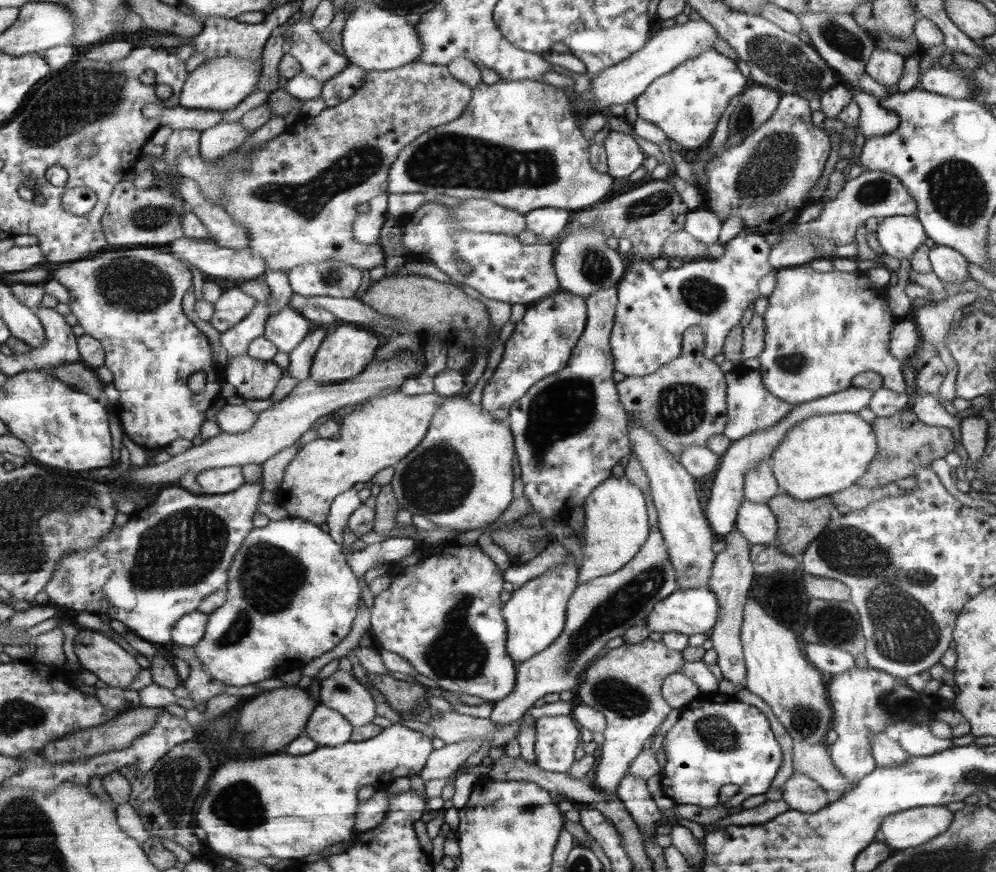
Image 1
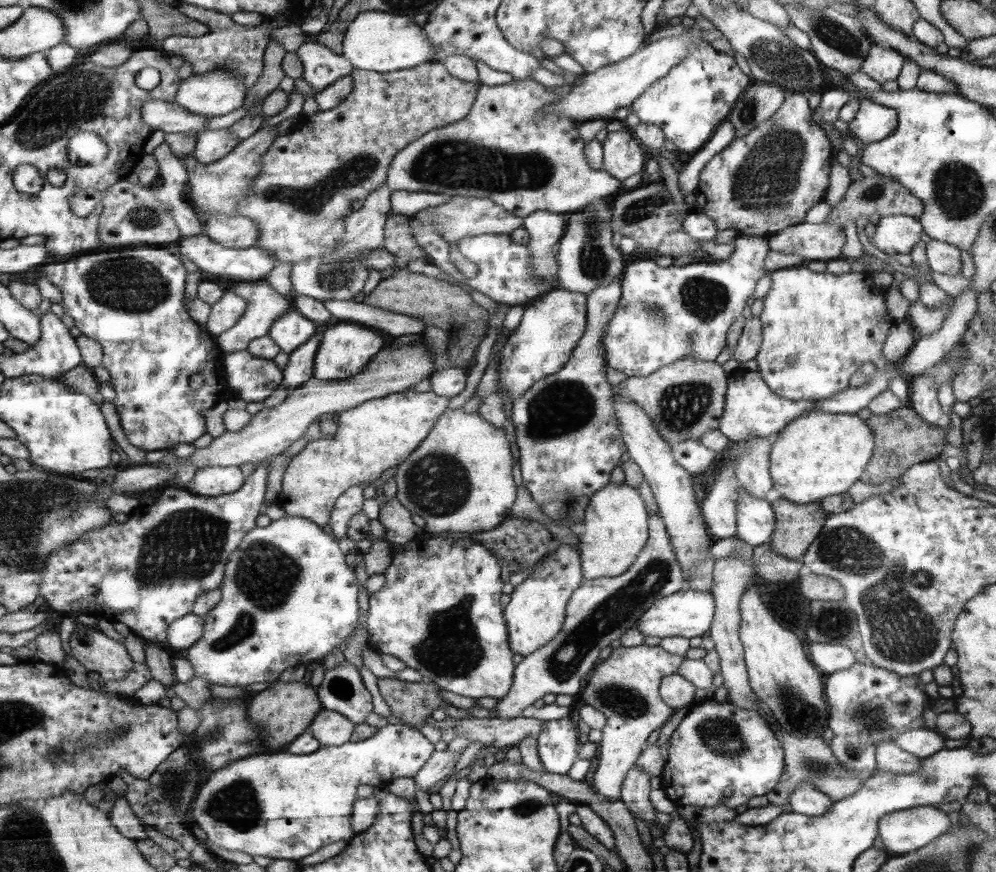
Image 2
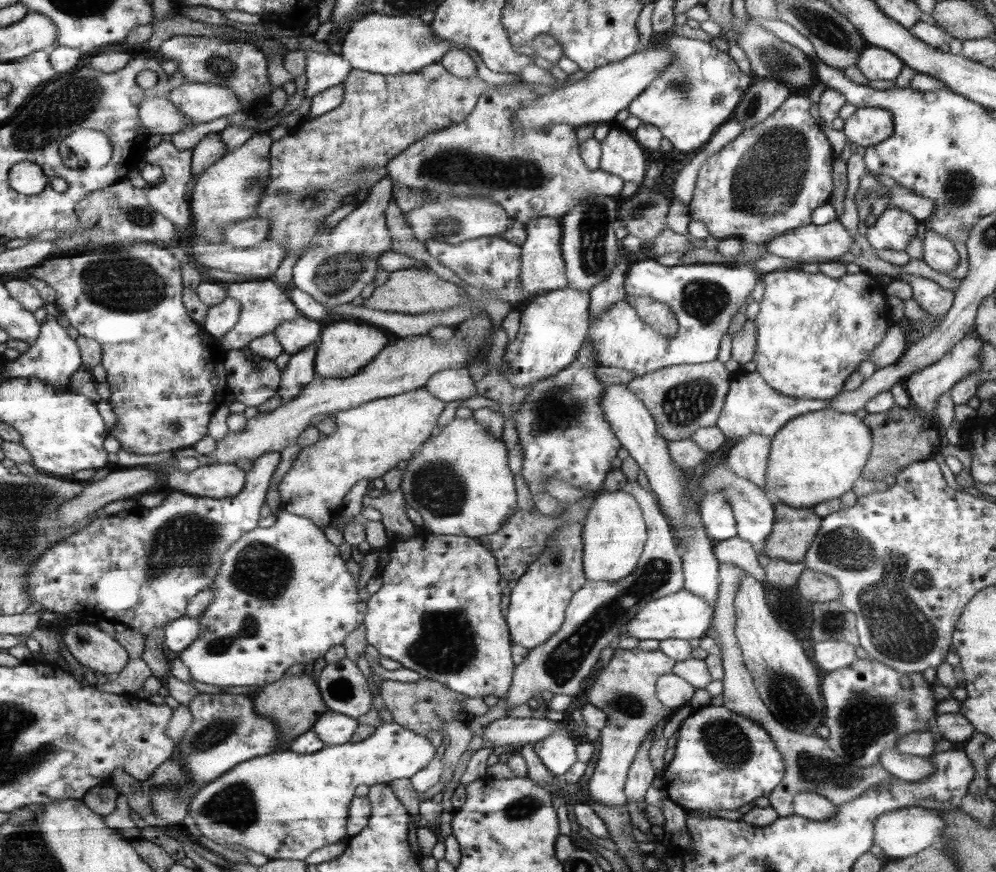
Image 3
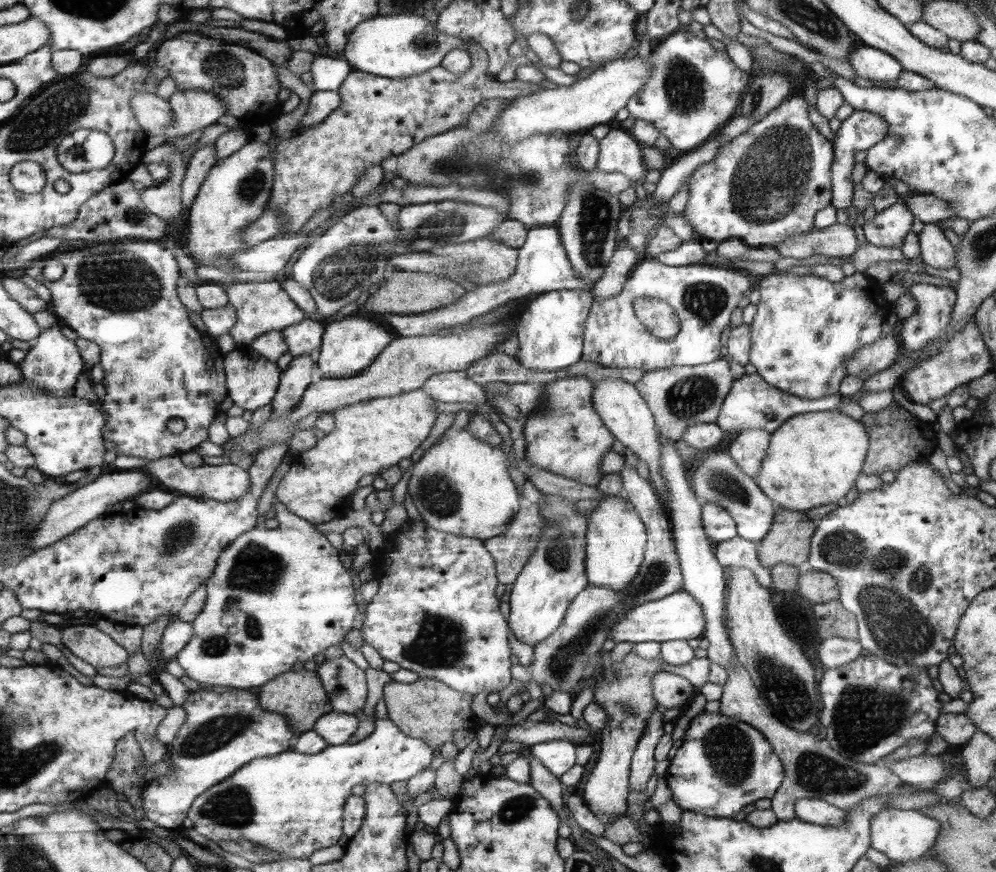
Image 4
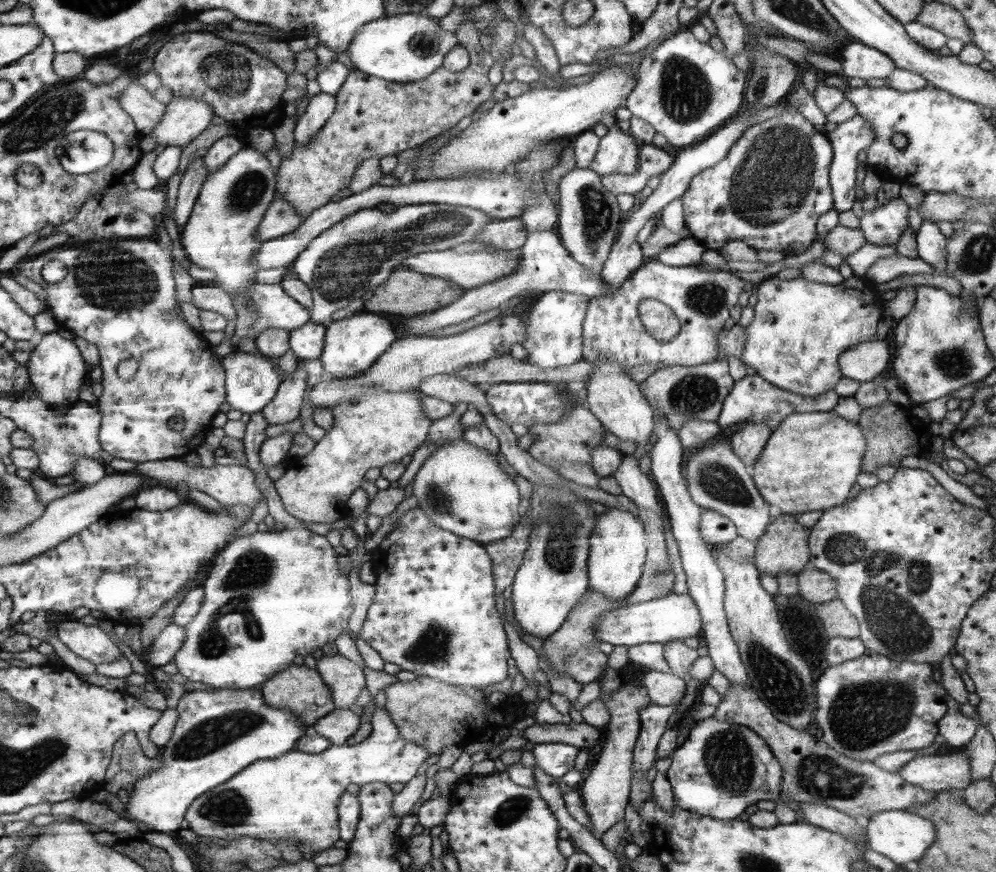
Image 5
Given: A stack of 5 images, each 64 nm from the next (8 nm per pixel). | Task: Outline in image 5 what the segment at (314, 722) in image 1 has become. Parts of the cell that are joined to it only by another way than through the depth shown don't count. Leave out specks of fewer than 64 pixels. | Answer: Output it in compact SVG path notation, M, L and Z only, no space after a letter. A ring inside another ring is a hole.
M340 708L332 711L330 715L324 716L313 728L331 744L340 746L346 744L348 738L358 731L360 724L360 716L356 716L348 708Z

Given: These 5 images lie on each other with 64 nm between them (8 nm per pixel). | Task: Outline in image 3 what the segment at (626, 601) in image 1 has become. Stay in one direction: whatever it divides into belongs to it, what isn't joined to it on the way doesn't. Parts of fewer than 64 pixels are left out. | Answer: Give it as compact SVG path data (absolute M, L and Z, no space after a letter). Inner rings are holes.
M637 480L628 481L627 492L632 493L636 500L642 504L643 516L650 526L650 538L647 540L647 546L643 548L642 558L639 560L638 566L627 576L627 579L620 582L587 580L587 584L580 588L575 596L572 596L571 602L568 603L566 620L560 631L555 633L554 638L548 639L547 643L540 644L539 647L530 651L530 656L526 656L526 660L521 660L513 670L511 688L506 694L507 713L517 704L527 704L530 698L534 698L534 694L543 693L544 690L553 694L568 694L568 696L583 694L585 691L584 679L592 672L592 666L600 660L601 651L607 648L616 636L620 637L625 634L626 626L624 625L630 623L630 620L636 615L636 611L644 608L652 600L684 589L683 562L679 547L676 546L677 540L672 534L666 515L660 510L655 494L640 487Z

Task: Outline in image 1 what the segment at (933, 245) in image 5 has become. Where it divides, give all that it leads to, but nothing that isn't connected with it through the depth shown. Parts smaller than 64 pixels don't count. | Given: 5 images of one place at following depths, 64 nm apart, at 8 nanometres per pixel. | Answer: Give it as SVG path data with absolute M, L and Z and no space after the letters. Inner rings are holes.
M936 245L928 256L933 271L942 282L963 282L969 278L969 262L956 250Z

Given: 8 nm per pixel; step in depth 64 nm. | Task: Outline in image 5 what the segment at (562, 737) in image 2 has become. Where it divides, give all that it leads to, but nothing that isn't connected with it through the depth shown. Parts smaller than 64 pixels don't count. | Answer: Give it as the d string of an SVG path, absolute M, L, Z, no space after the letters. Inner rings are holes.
M564 743L534 745L532 750L537 765L559 779L575 768L578 748Z

